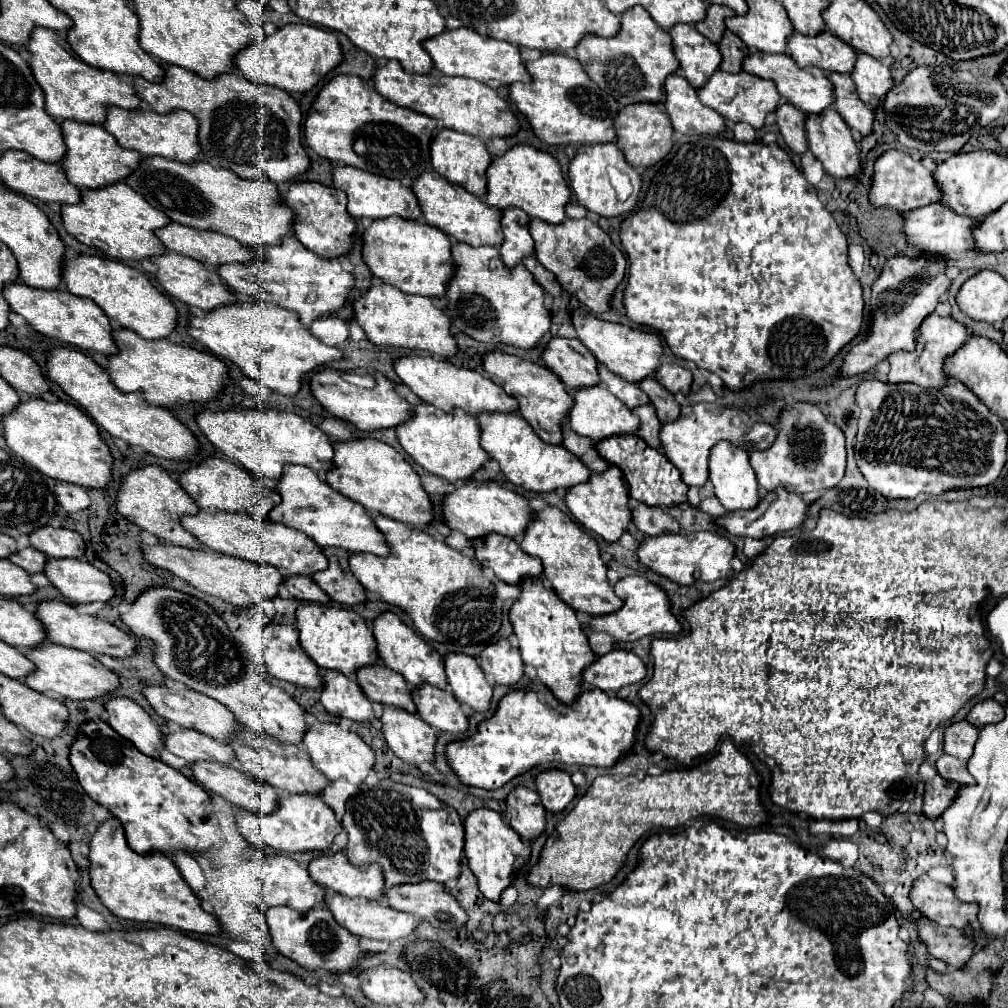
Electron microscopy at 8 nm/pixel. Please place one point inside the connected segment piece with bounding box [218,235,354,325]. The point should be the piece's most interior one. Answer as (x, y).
(293, 277)

